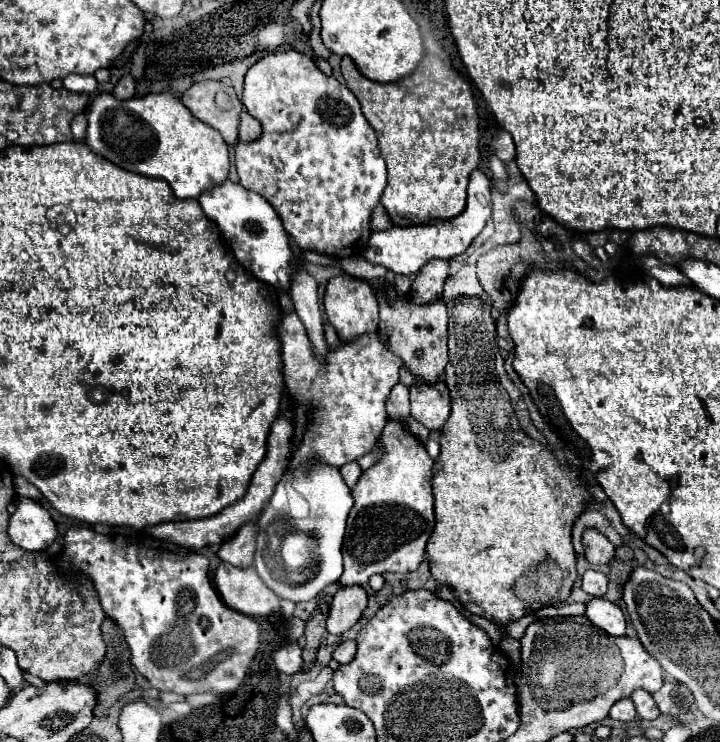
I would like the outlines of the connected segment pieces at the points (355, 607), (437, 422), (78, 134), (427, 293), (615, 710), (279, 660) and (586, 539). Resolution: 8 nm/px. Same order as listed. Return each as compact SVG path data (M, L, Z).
M344 586L334 594L326 628L330 634L342 634L358 622L368 602L368 594L362 586Z
M416 378L410 388L410 414L428 430L440 430L450 416L450 394L444 380L434 384Z
M84 113L77 114L71 122L71 132L75 140L82 141L86 135L87 119Z
M432 260L428 262L416 276L410 296L416 304L430 304L442 298L442 286L448 276L448 260Z
M622 698L620 702L616 702L612 708L610 708L610 716L614 720L622 720L622 722L632 722L636 720L636 710L634 710L634 704L630 698Z
M290 642L286 646L282 646L276 654L274 654L274 666L278 668L278 672L282 674L296 674L302 668L302 650L298 646L298 642Z
M586 528L584 530L582 546L584 546L586 560L592 562L592 566L600 566L600 564L612 562L612 544L596 528Z

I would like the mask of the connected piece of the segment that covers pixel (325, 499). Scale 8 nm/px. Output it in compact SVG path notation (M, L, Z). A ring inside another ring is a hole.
M316 464L308 472L302 472L300 466L296 472L286 472L282 476L272 500L260 514L260 532L254 554L258 576L274 594L278 594L278 598L294 604L308 602L340 578L342 540L352 504L350 488L344 484L338 468ZM294 494L302 498L304 510L296 510Z

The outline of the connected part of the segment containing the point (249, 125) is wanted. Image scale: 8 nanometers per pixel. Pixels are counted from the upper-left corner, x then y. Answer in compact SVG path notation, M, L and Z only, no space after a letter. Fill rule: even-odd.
M242 110L240 112L238 132L240 132L240 140L256 140L260 136L262 128L260 128L260 122L258 120L252 120L252 116L248 116L248 112Z

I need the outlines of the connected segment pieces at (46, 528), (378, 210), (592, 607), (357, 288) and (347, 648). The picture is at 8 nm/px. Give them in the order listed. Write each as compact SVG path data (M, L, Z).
M16 496L16 512L10 516L8 534L14 544L30 552L44 552L58 536L48 510L24 496Z
M378 204L374 208L374 214L372 214L372 224L370 224L372 230L384 230L384 228L390 228L392 222L388 218L388 214L384 212L384 208Z
M592 598L586 604L586 616L592 624L606 630L610 636L626 634L626 616L622 608L606 598Z
M348 274L330 278L330 282L326 286L326 294L324 294L324 308L326 308L328 320L336 328L340 340L344 340L344 342L352 342L354 338L366 334L366 332L378 330L380 318L378 318L378 302L376 302L374 288L360 278L352 278Z
M346 640L346 642L340 642L336 646L336 650L332 652L332 658L338 662L338 664L348 664L356 654L356 642L354 640Z

